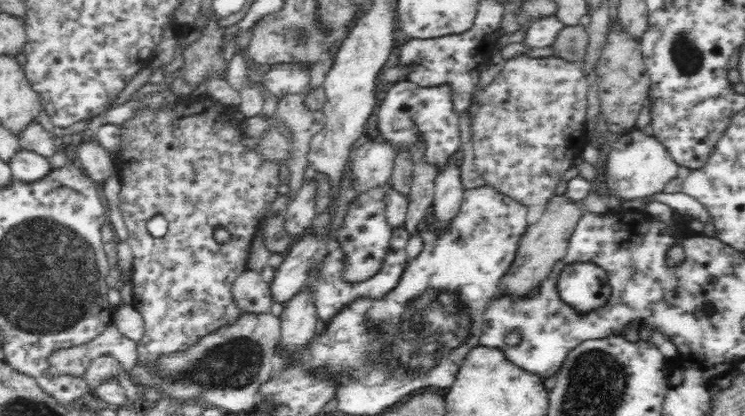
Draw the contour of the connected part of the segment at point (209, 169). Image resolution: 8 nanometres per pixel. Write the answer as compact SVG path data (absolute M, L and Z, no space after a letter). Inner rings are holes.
M195 98L190 99L183 99L178 102L174 102L172 106L166 106L166 108L162 108L162 110L156 110L156 112L152 112L151 110L140 110L134 118L130 118L130 120L126 120L124 124L120 125L120 131L122 131L122 150L120 150L120 154L116 156L115 164L117 168L117 172L119 172L120 176L120 192L118 194L118 200L119 200L119 209L122 213L122 217L124 218L124 223L126 223L126 228L129 232L129 235L127 237L128 244L132 247L133 252L133 261L132 261L132 272L130 272L130 280L132 282L133 286L133 301L132 305L138 312L142 315L143 318L143 335L141 339L138 339L137 342L137 351L138 351L138 361L140 362L140 365L144 363L144 365L151 365L155 361L162 360L162 358L168 358L170 354L175 353L182 353L186 352L186 350L190 350L192 346L196 346L198 342L200 342L200 338L204 338L207 334L210 334L214 332L214 330L218 330L218 328L222 328L222 326L228 326L234 322L234 320L238 320L240 316L243 315L242 309L238 307L238 303L234 301L234 298L232 298L232 284L234 284L234 280L244 272L244 270L247 270L247 258L250 248L250 243L252 240L252 237L255 235L255 232L257 231L258 226L261 224L262 220L266 217L267 208L269 207L269 204L273 202L274 199L278 198L278 188L282 187L284 185L284 170L275 162L270 162L269 160L266 160L265 158L262 158L259 156L259 154L256 154L253 152L253 146L257 143L258 137L254 136L248 136L246 133L244 133L244 129L242 130L240 128L241 121L236 121L234 119L234 112L238 110L238 107L236 106L226 106L221 105L217 101L214 101L214 99L211 98L200 98L200 100L196 100ZM154 214L162 214L164 218L166 219L166 222L168 222L168 231L164 236L161 238L156 238L156 236L152 236L150 232L148 231L148 228L146 227L146 224L148 224L148 221L150 218L154 218ZM220 226L226 228L228 232L230 233L230 240L220 243L216 241L214 238L214 230L216 228L220 228Z

